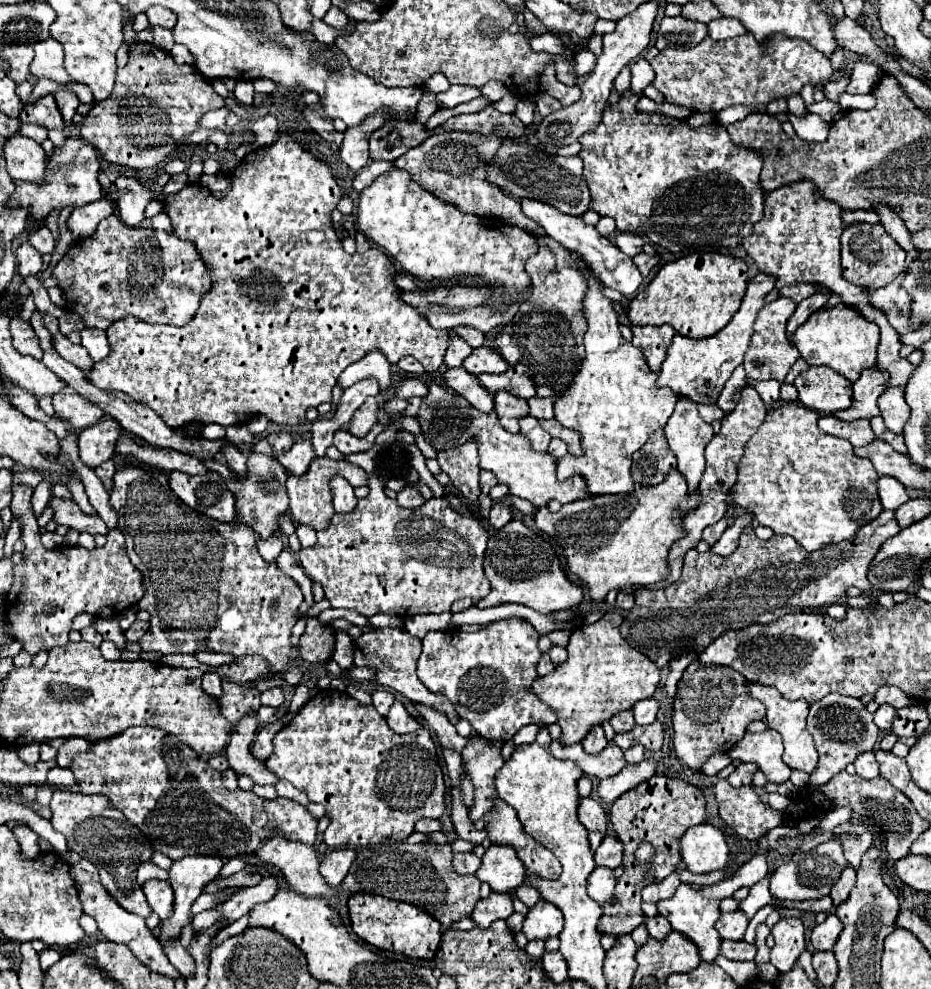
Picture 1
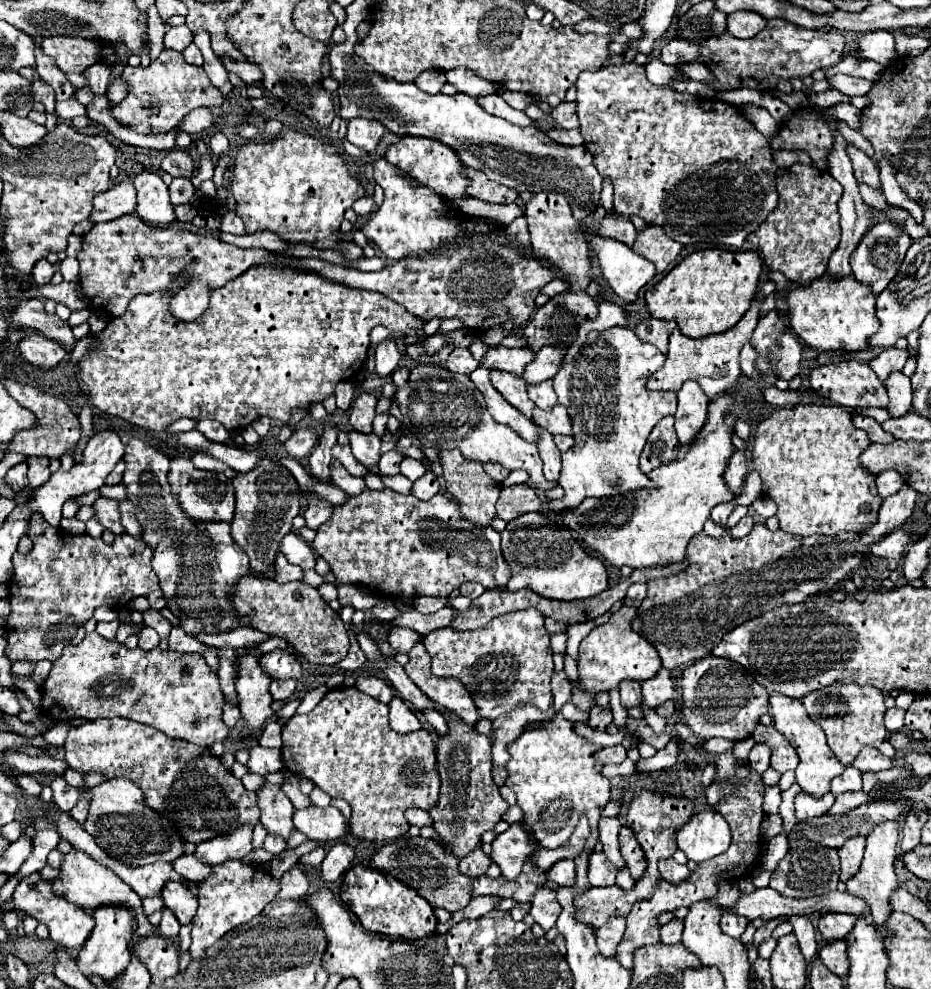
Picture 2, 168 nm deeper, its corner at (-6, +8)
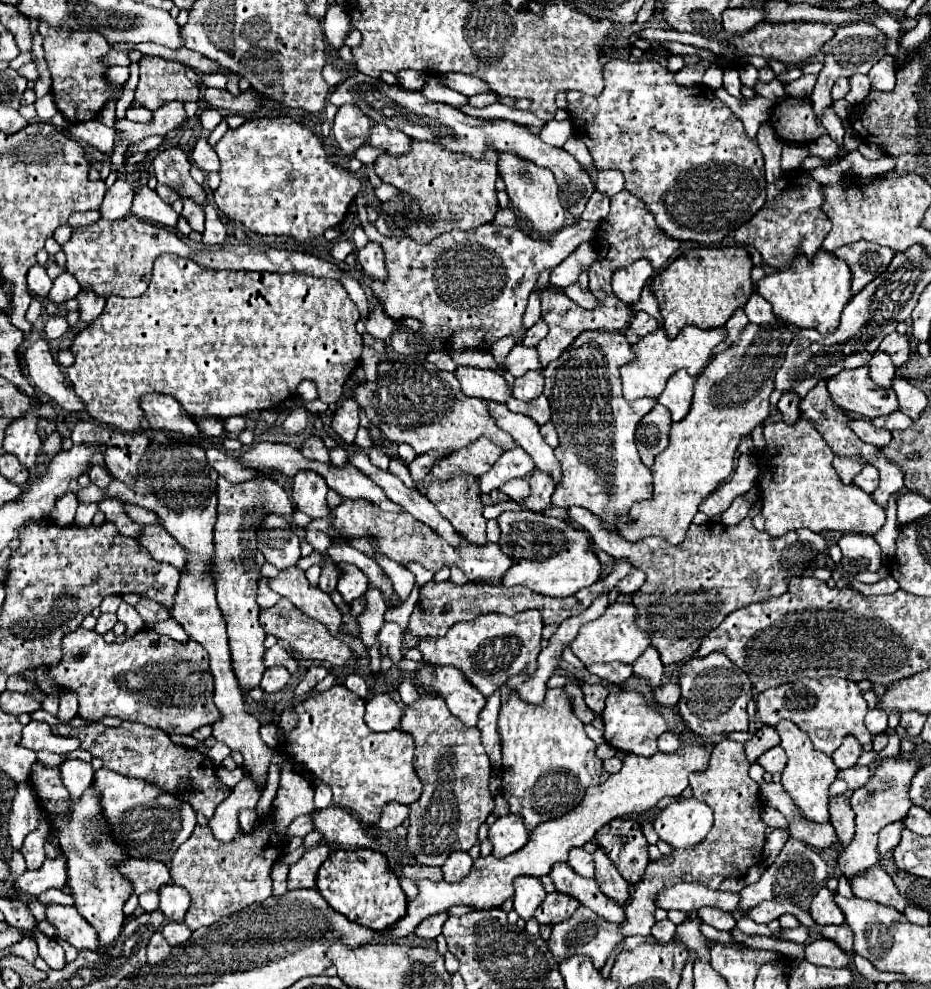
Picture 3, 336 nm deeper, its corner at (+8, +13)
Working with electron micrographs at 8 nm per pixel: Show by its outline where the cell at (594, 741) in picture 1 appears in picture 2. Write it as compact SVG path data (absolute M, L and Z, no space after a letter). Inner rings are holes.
M594 706L590 710L590 720L588 720L588 726L596 732L604 732L606 726L612 722L612 712L608 708L600 708L600 706Z

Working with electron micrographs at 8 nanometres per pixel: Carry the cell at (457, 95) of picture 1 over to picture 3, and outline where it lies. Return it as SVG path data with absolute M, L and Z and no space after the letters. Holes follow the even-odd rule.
M412 69L398 71L396 77L398 77L398 85L402 85L404 89L410 89L410 91L422 89L422 85L424 85L424 81L426 81L426 75L424 75L424 73L412 71Z

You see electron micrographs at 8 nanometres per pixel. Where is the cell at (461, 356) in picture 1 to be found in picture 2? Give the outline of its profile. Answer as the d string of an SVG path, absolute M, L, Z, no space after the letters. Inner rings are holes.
M456 348L448 360L446 360L446 366L450 372L454 374L470 374L472 370L476 370L480 364L476 362L476 358L472 356L472 352L468 348Z

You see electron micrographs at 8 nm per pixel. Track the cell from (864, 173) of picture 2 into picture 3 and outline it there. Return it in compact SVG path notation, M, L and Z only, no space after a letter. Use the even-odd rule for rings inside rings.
M826 109L826 113L822 115L822 125L828 129L828 135L840 145L842 149L842 137L844 137L844 127L842 121L838 119L838 115L834 113L834 109Z

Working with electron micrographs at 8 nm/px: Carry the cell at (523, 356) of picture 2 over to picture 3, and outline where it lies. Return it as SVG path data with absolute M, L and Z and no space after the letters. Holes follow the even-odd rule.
M516 345L510 351L510 355L506 357L506 367L508 373L514 377L522 377L526 371L542 371L536 347L524 347L524 345Z

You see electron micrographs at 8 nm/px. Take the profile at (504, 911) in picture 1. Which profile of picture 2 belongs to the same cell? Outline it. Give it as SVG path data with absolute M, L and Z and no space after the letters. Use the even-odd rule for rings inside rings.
M484 896L484 898L472 898L470 904L468 904L464 910L458 910L458 912L452 914L452 920L450 920L448 924L438 924L438 926L436 926L436 932L438 932L438 934L446 934L456 922L460 922L460 920L464 920L464 918L470 918L470 920L482 918L484 914L492 912L500 902L502 902L500 898L488 898L488 896Z

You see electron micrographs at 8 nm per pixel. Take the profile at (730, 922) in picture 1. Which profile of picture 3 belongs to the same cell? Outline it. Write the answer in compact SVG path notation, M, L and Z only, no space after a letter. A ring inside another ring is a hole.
M698 909L698 917L718 931L730 931L736 925L734 917L722 909Z

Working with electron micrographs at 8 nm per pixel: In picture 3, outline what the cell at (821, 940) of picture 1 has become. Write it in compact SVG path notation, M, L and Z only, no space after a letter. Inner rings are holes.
M828 887L818 889L810 903L810 915L818 925L842 925L844 923L844 913L838 909L834 901L834 891Z

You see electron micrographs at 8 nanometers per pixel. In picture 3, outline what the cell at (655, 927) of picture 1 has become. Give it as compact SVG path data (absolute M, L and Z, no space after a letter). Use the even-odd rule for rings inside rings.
M664 919L664 921L658 921L654 927L652 927L652 935L658 939L658 941L670 941L676 933L676 925L670 921L670 919Z

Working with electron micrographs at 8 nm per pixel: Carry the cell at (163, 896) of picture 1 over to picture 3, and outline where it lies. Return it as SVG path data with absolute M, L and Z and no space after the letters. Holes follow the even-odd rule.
M164 885L160 891L160 909L168 921L182 923L186 909L190 907L190 893L178 885Z

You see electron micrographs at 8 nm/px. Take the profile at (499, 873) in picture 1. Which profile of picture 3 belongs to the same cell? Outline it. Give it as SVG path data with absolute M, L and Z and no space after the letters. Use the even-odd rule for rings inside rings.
M510 813L506 817L498 817L490 825L490 841L494 845L494 857L506 857L526 845L530 833L522 821L522 817Z

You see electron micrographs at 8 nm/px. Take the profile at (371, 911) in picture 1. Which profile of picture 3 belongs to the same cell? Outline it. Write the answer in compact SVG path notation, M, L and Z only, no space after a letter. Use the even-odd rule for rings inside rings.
M334 849L318 869L316 889L336 913L374 931L384 931L406 915L406 895L396 873L390 869L386 855L380 851Z

